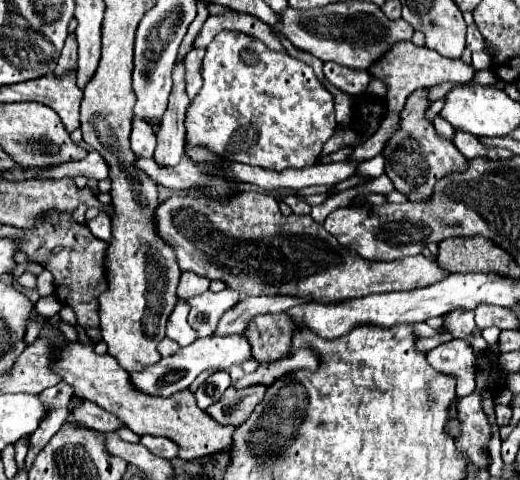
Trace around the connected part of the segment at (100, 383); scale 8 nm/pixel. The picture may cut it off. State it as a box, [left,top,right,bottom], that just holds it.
[47,327,235,459]

